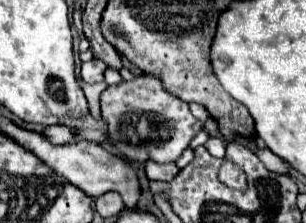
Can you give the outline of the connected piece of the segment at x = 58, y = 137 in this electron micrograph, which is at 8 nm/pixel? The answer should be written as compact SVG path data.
M46 126L46 130L42 134L52 144L68 144L74 140L74 132L70 132L70 128L66 128L66 126Z

